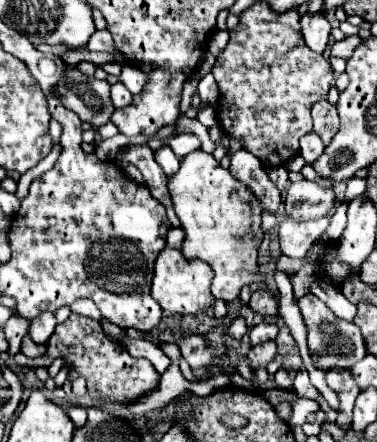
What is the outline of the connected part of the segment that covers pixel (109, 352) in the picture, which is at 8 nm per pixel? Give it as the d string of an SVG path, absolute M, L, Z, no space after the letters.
M72 313L64 323L56 325L46 347L48 347L46 359L54 359L56 355L62 355L66 361L72 361L70 375L74 379L78 375L86 377L88 391L94 399L132 401L158 387L160 375L154 369L154 365L148 359L132 357L120 341L110 341L108 337L104 337L99 321Z

